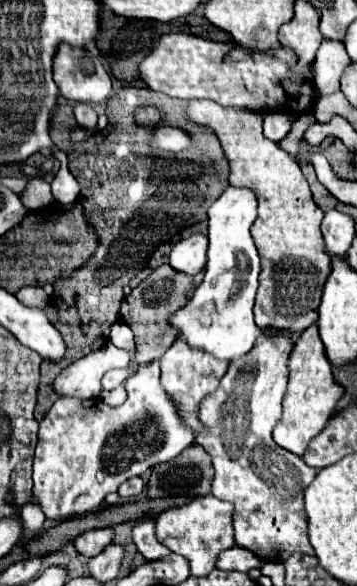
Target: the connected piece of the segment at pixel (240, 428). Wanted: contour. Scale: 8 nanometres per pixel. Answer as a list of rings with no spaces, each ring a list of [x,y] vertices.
[[[265,336],[255,342],[251,354],[231,362],[227,374],[221,378],[221,384],[211,392],[199,408],[199,422],[203,430],[195,436],[195,442],[203,446],[213,458],[215,480],[211,494],[215,498],[227,500],[233,504],[233,538],[241,548],[251,550],[263,562],[285,562],[291,554],[301,552],[315,556],[313,546],[309,544],[307,534],[307,514],[303,510],[303,492],[313,482],[317,470],[307,466],[303,458],[283,450],[271,438],[273,426],[281,418],[281,400],[287,390],[287,360],[291,354],[293,342],[289,336]]]

